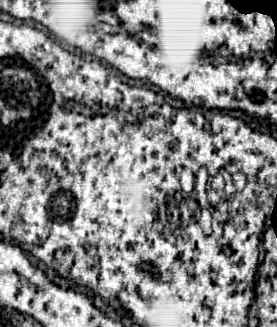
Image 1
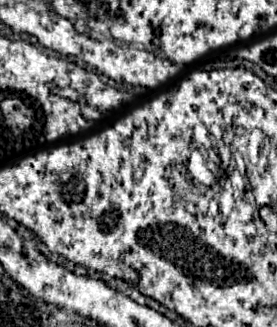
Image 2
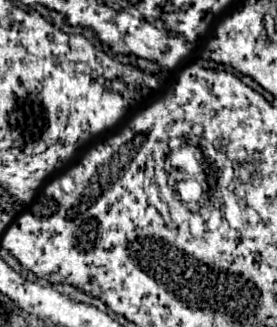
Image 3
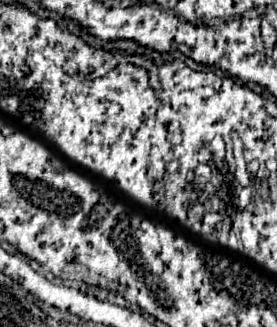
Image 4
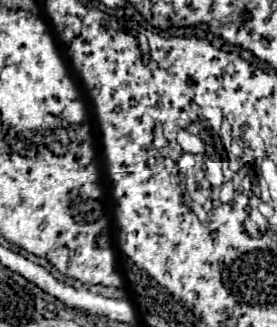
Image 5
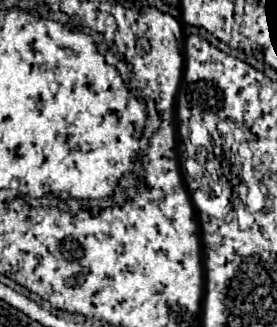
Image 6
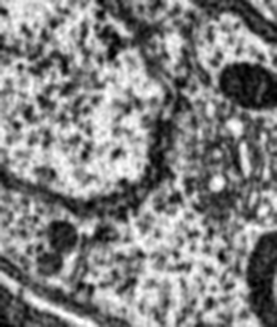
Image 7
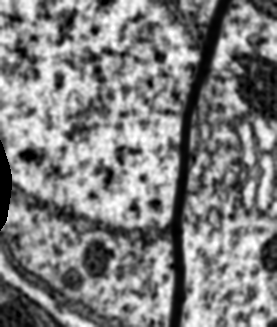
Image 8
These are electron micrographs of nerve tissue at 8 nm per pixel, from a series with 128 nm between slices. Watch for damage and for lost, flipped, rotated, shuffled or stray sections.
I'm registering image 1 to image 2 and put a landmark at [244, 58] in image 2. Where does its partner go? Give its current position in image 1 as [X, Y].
[240, 96]

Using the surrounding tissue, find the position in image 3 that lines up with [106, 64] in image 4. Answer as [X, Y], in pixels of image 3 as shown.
[125, 57]

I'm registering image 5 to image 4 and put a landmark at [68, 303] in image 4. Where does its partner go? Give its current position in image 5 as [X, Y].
[92, 302]

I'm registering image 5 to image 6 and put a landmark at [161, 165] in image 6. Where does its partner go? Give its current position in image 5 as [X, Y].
[116, 149]

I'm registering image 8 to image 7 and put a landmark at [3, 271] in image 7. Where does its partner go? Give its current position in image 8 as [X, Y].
[32, 279]

